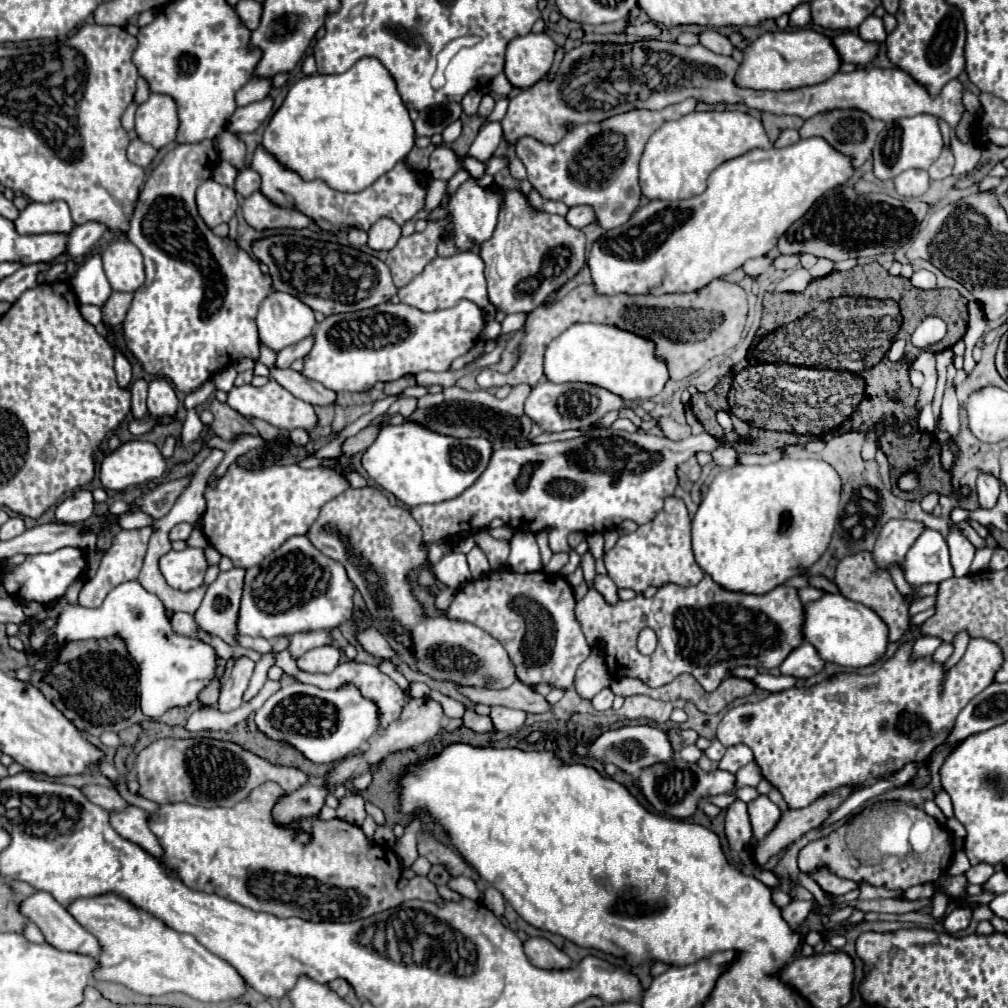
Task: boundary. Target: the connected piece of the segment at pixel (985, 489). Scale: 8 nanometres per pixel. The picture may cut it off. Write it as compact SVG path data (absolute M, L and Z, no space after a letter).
M982 472L976 480L976 494L980 498L980 506L982 508L994 508L998 494L1000 494L1000 482L996 476Z

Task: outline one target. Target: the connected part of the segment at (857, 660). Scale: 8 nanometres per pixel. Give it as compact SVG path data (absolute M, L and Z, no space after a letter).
M824 592L818 600L804 604L804 624L802 634L808 644L812 644L822 660L836 662L840 666L862 668L874 664L884 656L888 644L888 632L884 632L884 622L876 612L856 604L840 594Z

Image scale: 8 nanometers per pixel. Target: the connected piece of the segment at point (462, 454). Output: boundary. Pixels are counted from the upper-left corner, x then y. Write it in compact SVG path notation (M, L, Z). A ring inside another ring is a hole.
M404 422L400 426L384 426L376 442L364 452L362 466L370 478L392 492L404 506L438 504L460 496L486 470L492 456L492 442L488 438L458 440L440 436L420 428L420 424Z

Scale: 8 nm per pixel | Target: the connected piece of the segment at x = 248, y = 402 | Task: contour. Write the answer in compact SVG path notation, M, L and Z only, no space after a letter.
M270 380L266 386L262 388L256 388L252 384L244 384L244 386L234 386L230 392L228 392L228 398L226 398L226 404L230 408L234 408L238 414L246 416L246 418L262 418L266 422L270 422L272 426L284 430L284 432L290 432L292 428L308 428L308 432L316 426L316 414L314 414L314 408L304 402L304 400L298 400L296 396L292 396L288 390L280 388L280 384L276 384L276 380Z

